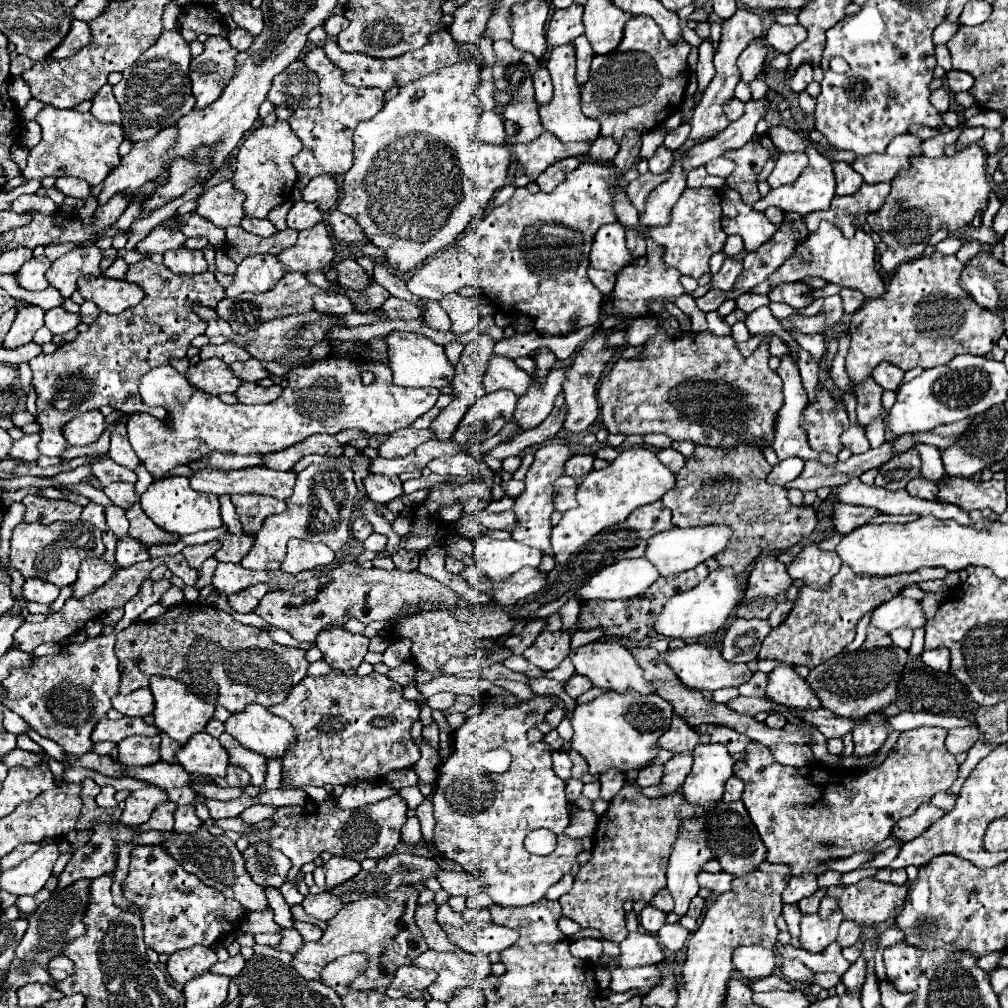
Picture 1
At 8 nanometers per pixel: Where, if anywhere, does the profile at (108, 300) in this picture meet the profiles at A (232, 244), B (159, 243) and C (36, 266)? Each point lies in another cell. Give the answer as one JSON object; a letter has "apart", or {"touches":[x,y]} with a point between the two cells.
{"A":"apart","B":"apart","C":"apart"}

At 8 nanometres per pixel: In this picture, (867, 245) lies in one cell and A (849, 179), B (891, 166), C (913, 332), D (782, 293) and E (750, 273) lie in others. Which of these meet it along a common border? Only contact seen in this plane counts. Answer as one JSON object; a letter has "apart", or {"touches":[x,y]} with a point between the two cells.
{"A":"apart","B":"apart","C":{"touches":[879,295]},"D":{"touches":[786,282]},"E":{"touches":[782,263]}}

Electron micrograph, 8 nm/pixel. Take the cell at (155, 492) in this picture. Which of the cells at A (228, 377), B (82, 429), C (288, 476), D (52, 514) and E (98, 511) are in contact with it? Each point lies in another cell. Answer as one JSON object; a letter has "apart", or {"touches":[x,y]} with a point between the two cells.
{"A":"apart","B":"apart","C":{"touches":[200,491]},"D":"apart","E":"apart"}

